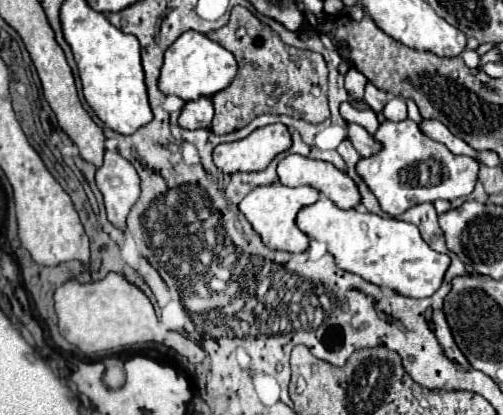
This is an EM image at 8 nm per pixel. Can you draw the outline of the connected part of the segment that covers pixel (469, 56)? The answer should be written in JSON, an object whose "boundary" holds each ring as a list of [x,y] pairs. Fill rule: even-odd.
{"boundary":[[[470,49],[470,51],[464,51],[464,55],[460,55],[460,57],[462,57],[464,63],[468,65],[470,73],[472,73],[472,75],[478,75],[478,71],[480,71],[480,55],[478,55],[474,49]]]}

